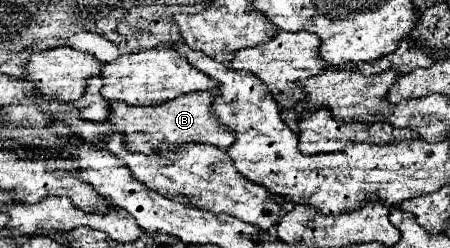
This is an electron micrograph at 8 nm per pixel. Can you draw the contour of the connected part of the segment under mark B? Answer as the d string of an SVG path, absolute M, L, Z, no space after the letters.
M194 91L186 95L178 95L170 101L160 101L154 105L134 107L126 103L110 103L110 129L118 129L120 133L126 131L130 145L138 149L140 153L150 153L150 149L156 149L158 143L166 141L170 145L184 145L184 143L208 143L216 145L220 149L228 149L234 143L234 133L218 123L218 117L214 115L214 91Z

